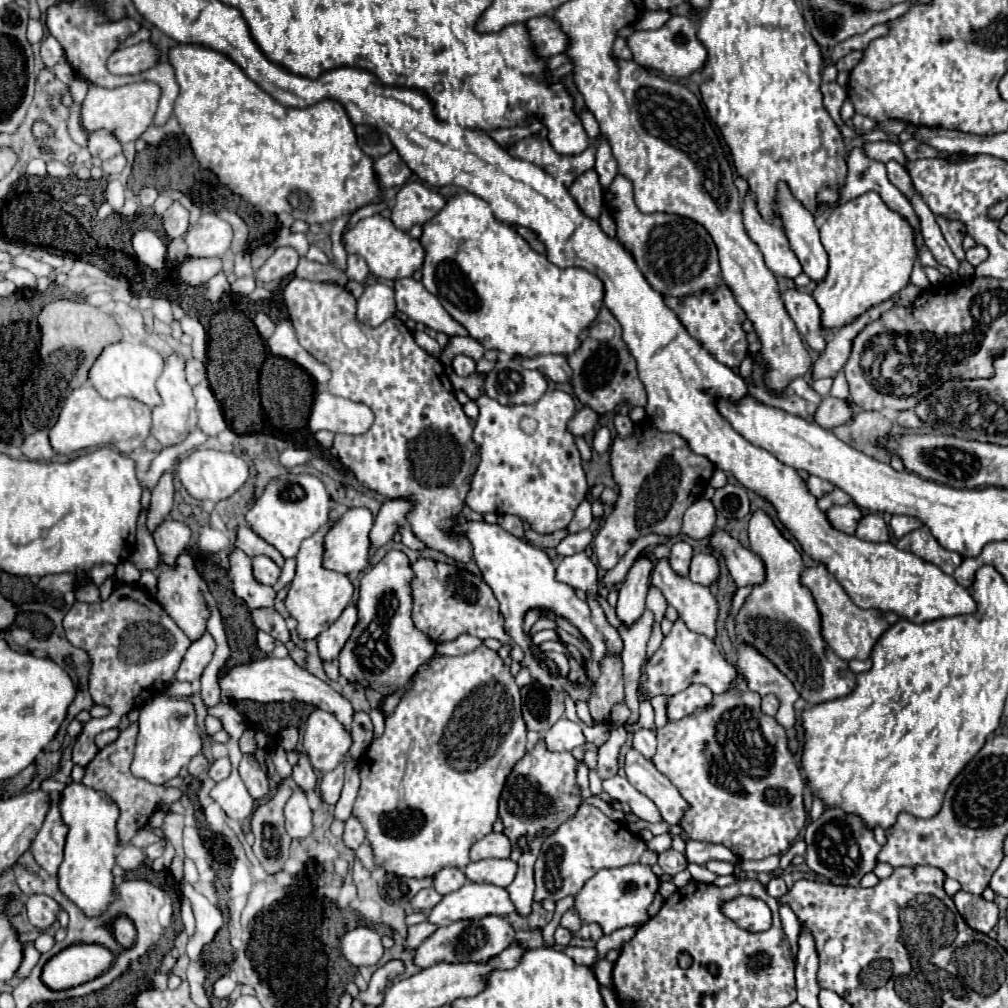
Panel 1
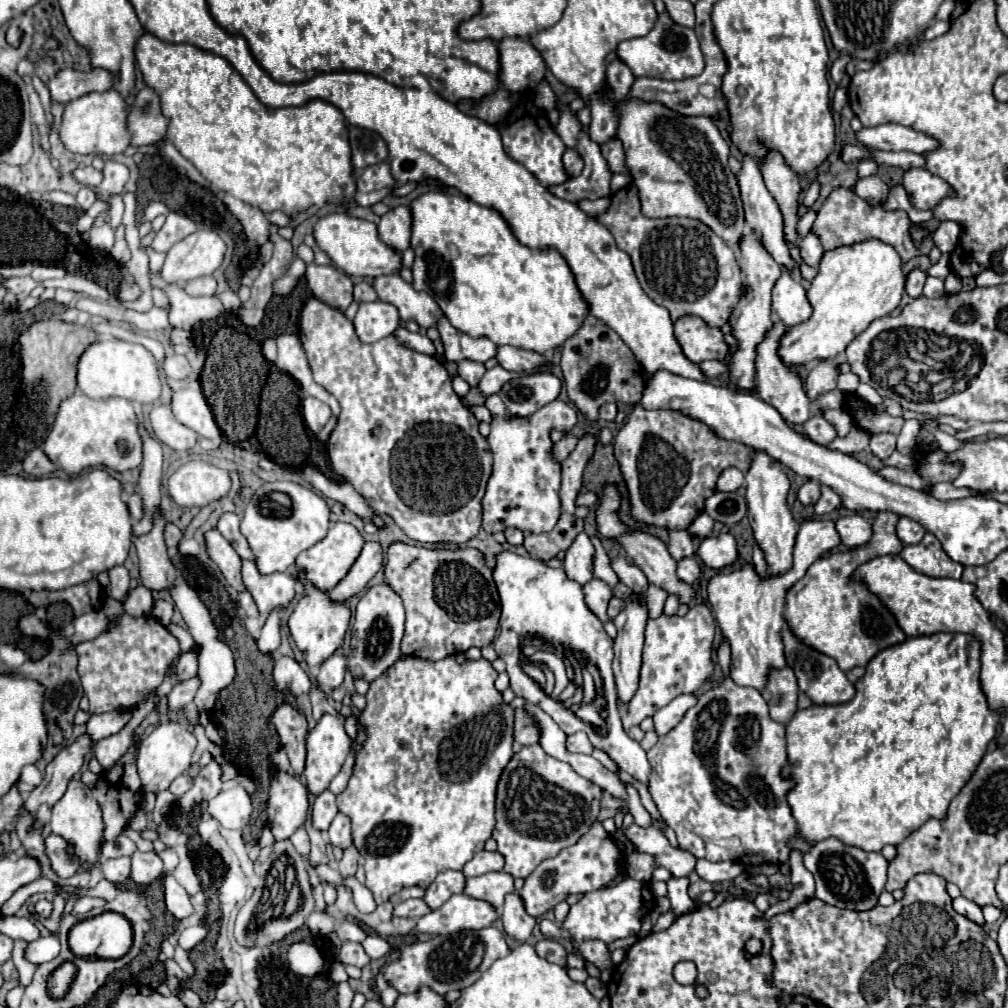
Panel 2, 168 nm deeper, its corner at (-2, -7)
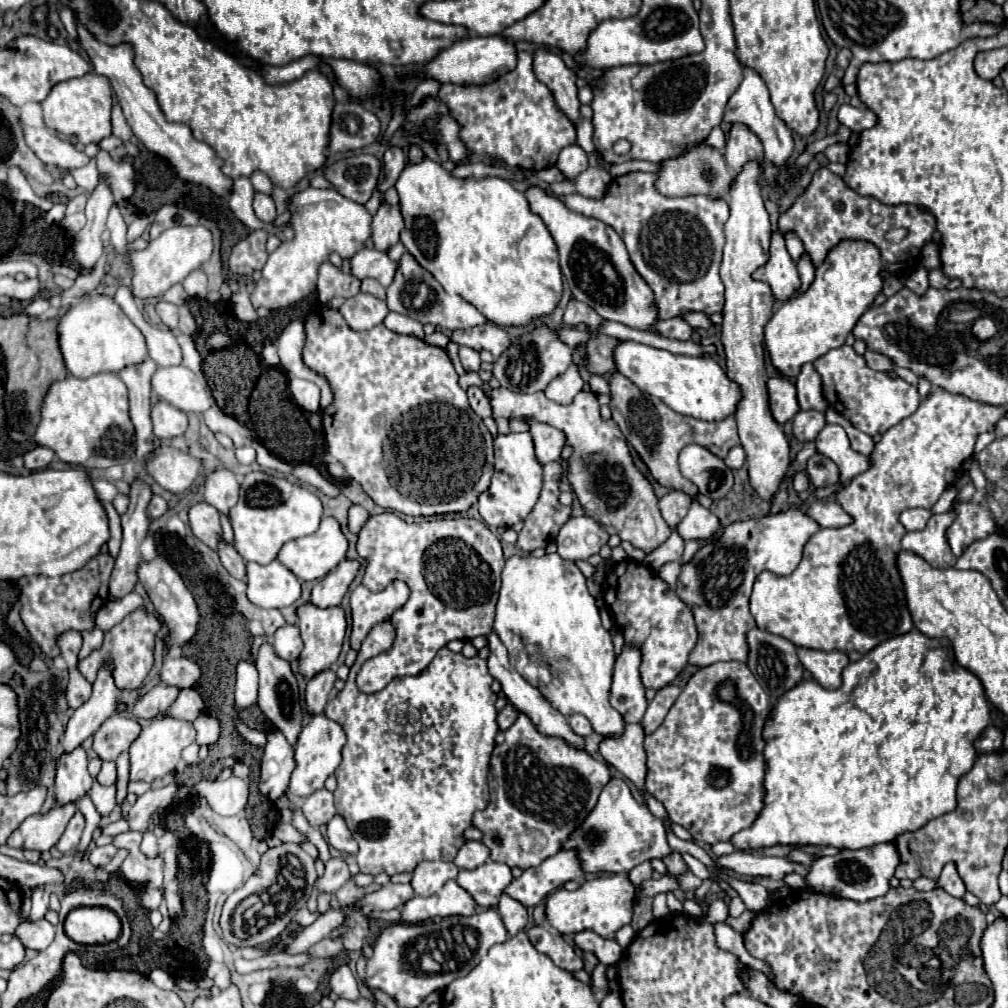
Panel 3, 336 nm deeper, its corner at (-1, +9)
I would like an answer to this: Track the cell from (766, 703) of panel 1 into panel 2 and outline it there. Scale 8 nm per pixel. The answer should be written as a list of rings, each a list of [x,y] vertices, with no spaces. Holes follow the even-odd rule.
[[[792,668],[770,672],[762,696],[768,702],[772,720],[788,724],[788,720],[796,714],[796,700],[798,700],[798,684]]]

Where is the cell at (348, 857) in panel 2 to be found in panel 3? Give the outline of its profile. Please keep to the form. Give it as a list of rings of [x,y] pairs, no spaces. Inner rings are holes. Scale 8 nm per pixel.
[[[335,858],[335,860],[329,860],[325,864],[325,874],[317,878],[317,882],[313,884],[313,892],[307,900],[307,910],[309,912],[317,912],[317,896],[321,892],[327,892],[327,894],[335,894],[347,880],[351,878],[349,874],[349,868],[345,864],[345,860],[341,858]]]

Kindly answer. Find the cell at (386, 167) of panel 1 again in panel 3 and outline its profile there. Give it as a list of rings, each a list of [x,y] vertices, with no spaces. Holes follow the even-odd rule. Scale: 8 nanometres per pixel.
[[[355,154],[327,164],[323,174],[339,194],[357,204],[365,204],[377,186],[381,162],[371,154]]]

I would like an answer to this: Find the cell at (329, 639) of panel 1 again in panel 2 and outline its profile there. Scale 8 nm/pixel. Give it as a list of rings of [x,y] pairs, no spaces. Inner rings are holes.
[[[336,650],[328,660],[324,660],[324,664],[320,666],[320,674],[318,674],[318,684],[320,688],[324,688],[326,692],[330,692],[332,688],[338,688],[344,680],[344,672],[346,672],[346,656],[342,654],[342,650]]]

